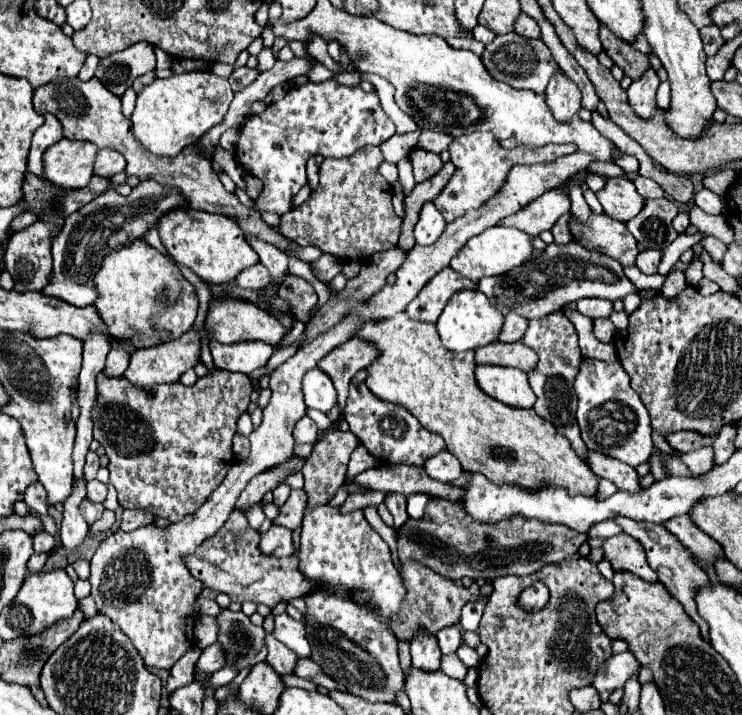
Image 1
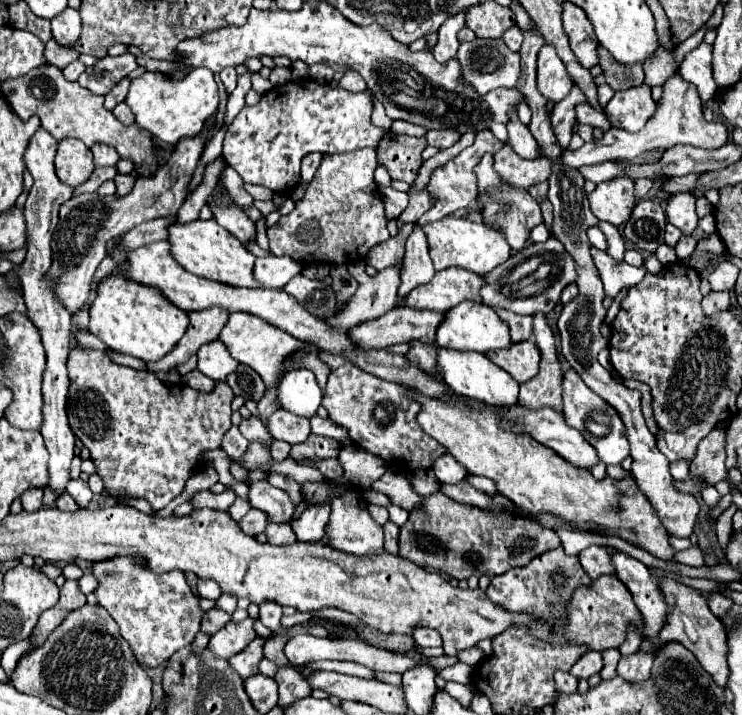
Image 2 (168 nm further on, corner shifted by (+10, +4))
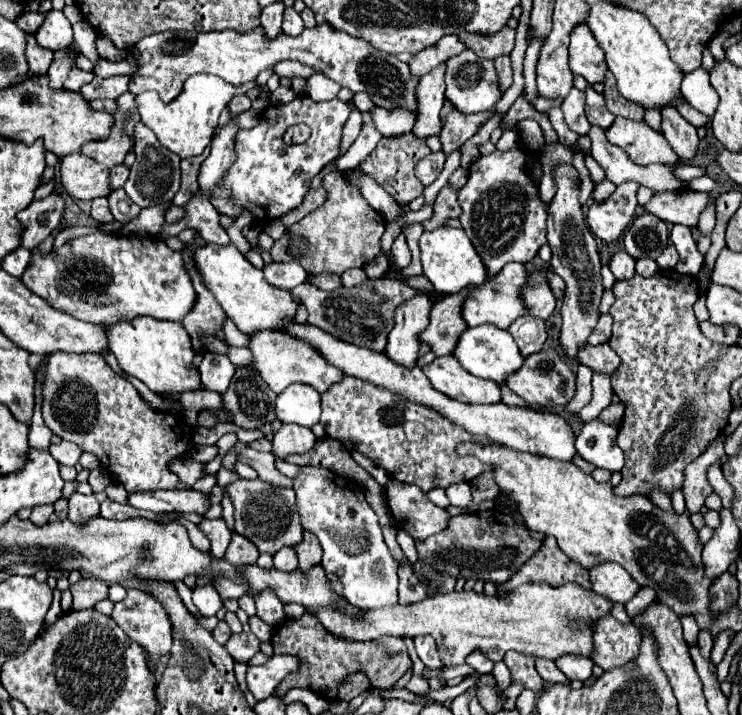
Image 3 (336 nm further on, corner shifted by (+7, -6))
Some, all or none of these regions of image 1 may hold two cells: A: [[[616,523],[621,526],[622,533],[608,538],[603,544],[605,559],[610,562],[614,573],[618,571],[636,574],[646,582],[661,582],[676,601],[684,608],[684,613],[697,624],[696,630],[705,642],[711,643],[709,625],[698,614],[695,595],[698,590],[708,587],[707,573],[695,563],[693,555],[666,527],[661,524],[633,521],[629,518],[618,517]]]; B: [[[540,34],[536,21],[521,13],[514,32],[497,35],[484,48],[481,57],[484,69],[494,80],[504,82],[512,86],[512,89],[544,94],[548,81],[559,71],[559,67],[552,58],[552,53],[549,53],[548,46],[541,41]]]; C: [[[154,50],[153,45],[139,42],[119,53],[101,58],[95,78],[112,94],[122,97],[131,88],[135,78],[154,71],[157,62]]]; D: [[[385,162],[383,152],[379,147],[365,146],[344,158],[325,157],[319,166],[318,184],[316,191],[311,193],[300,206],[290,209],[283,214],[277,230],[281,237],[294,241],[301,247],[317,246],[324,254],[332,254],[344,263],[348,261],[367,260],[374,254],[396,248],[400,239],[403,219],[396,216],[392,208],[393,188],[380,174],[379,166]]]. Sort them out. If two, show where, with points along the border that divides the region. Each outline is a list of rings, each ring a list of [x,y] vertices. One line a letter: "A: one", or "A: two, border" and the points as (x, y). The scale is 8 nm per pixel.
A: two, border (622, 531), (634, 538), (643, 547), (647, 564), (658, 580)
B: two, border (515, 30), (520, 36), (539, 38)
C: one
D: one

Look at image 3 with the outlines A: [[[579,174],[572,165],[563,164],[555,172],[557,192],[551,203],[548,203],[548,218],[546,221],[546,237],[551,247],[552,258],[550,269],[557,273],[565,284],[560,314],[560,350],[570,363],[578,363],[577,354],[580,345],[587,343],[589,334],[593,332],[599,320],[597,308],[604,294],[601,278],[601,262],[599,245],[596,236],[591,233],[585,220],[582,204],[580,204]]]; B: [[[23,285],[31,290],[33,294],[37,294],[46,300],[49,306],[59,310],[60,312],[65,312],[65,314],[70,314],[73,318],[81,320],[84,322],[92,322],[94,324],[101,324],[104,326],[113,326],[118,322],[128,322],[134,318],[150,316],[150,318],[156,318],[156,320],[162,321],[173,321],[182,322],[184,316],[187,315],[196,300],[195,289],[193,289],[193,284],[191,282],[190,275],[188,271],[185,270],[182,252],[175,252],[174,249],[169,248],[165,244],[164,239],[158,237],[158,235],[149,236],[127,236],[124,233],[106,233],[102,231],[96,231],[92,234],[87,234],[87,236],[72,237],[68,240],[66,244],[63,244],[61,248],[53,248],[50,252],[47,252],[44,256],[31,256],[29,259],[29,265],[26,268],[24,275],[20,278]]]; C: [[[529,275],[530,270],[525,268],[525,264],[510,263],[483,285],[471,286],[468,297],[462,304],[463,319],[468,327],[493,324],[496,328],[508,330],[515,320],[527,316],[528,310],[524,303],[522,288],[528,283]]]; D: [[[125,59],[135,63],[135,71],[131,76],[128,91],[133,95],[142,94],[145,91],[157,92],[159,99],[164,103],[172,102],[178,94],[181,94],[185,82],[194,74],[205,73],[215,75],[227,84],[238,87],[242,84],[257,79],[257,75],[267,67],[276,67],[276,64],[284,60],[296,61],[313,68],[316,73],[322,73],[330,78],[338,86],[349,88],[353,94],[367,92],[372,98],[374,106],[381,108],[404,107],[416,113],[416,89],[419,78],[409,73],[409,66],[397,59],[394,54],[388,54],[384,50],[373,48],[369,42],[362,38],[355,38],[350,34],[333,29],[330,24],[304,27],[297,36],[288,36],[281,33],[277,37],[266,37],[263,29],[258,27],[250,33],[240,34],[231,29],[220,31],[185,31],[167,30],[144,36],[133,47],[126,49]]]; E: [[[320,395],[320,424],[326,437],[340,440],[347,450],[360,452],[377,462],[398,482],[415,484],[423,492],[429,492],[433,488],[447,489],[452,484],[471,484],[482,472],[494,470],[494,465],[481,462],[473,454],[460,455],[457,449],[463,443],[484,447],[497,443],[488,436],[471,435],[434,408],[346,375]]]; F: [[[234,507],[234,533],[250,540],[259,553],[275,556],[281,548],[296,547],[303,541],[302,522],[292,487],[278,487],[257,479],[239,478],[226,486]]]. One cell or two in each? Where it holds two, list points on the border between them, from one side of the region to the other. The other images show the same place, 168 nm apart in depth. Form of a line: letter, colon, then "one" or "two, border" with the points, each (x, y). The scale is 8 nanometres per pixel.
A: one
B: one
C: one
D: one
E: one
F: one

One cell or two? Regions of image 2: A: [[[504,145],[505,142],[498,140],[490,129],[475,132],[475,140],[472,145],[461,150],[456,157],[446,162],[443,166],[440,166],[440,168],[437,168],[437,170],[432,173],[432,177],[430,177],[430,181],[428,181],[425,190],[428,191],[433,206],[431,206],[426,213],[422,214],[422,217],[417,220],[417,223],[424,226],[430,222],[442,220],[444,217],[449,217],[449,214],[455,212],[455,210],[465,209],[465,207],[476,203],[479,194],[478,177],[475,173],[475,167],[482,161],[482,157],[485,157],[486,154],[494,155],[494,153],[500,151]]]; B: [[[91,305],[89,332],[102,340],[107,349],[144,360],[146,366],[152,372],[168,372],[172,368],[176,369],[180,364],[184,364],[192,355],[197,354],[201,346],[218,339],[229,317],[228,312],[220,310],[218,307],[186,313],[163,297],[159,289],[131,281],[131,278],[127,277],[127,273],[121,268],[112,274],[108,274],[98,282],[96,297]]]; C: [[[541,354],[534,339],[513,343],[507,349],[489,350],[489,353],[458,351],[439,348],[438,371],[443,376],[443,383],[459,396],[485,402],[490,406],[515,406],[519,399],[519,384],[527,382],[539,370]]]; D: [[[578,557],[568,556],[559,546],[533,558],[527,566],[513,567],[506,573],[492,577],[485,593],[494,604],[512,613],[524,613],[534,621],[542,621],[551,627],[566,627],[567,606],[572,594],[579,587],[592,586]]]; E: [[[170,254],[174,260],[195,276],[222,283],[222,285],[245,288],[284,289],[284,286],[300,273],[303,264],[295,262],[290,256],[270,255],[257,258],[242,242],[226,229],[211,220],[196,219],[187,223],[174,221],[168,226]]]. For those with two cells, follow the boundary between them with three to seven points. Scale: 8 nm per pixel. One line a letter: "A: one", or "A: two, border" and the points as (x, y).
A: one
B: two, border (187, 312), (188, 325), (177, 341), (177, 344), (164, 356), (145, 362)
C: two, border (484, 354), (502, 368), (519, 383)
D: one
E: two, border (256, 257), (252, 266), (252, 274), (259, 286)

